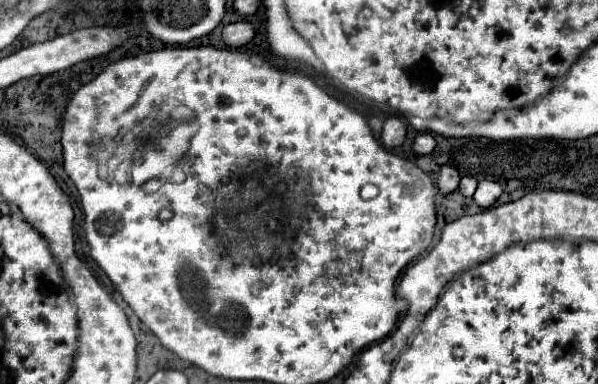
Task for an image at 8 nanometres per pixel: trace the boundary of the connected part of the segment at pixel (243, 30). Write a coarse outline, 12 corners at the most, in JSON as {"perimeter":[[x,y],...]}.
{"perimeter":[[247,20],[223,28],[231,48],[245,46],[255,30]]}

